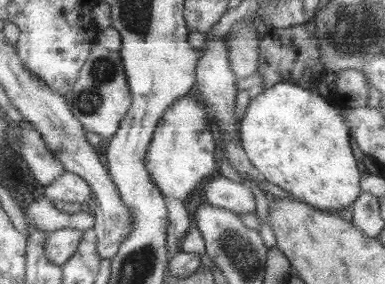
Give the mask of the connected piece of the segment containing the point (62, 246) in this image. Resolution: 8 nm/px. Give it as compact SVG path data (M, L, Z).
M63 228L51 232L46 239L46 255L49 260L53 264L65 267L82 243L82 233L84 230L76 228Z

